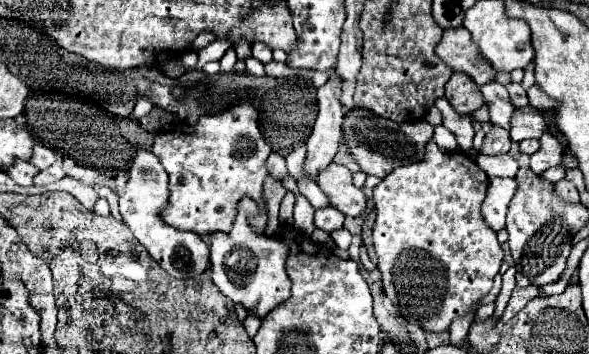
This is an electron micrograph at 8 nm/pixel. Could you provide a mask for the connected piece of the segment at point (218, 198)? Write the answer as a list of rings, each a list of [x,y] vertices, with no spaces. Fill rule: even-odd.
[[[249,102],[231,106],[229,112],[213,118],[199,118],[195,126],[177,126],[161,132],[155,136],[151,150],[161,158],[171,184],[169,206],[163,210],[165,222],[197,234],[225,232],[235,218],[237,200],[247,194],[261,206],[261,214],[253,220],[253,226],[261,232],[265,230],[267,208],[261,204],[261,190],[267,176],[265,160],[271,148],[257,128],[257,110]]]

